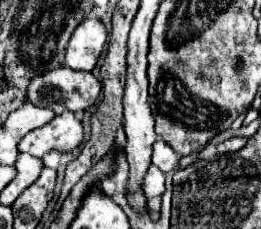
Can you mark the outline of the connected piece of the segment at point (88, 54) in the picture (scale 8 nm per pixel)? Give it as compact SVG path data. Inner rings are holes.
M85 18L69 40L67 54L65 54L65 66L73 70L91 72L99 56L103 54L105 44L107 44L107 30L103 22L97 18Z

